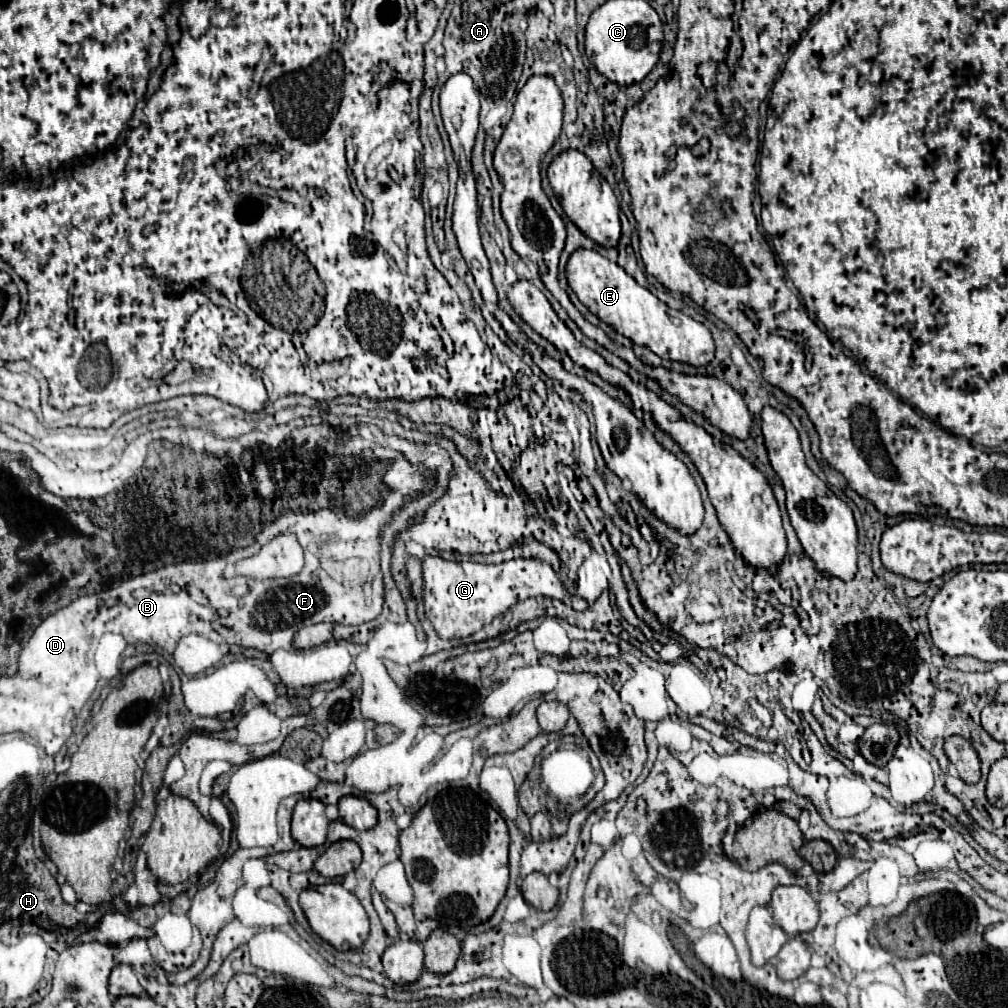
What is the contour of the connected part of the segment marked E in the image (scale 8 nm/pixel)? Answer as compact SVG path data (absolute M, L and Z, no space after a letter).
M577 249L567 263L567 281L575 291L579 301L597 315L603 323L611 325L617 333L631 339L635 345L651 349L661 359L681 361L693 367L707 365L715 355L715 345L709 329L681 311L669 309L653 293L641 287L631 275L625 273L619 265L611 263L597 251Z

